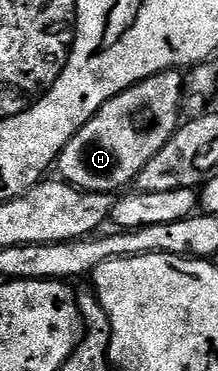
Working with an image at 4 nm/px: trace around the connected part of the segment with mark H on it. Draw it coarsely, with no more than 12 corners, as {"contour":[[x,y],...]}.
{"contour":[[185,76],[107,99],[60,152],[82,191],[135,184],[182,122]]}

